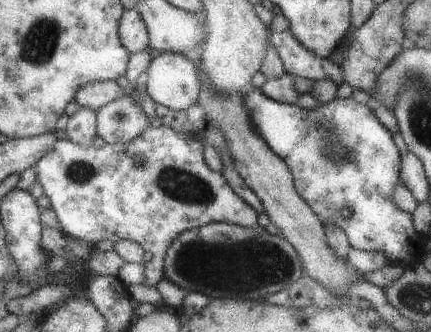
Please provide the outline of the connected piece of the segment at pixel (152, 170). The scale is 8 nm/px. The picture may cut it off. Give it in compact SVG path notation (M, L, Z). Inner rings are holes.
M169 126L149 127L128 143L104 143L101 147L79 145L60 139L55 149L49 149L34 164L36 181L50 200L52 210L67 235L85 241L91 247L102 239L111 242L129 239L150 252L153 259L143 262L143 286L156 288L164 277L164 258L171 243L194 228L203 228L213 222L227 222L243 227L255 227L259 213L230 187L221 171L212 171L205 163L203 148L193 145L187 135Z

